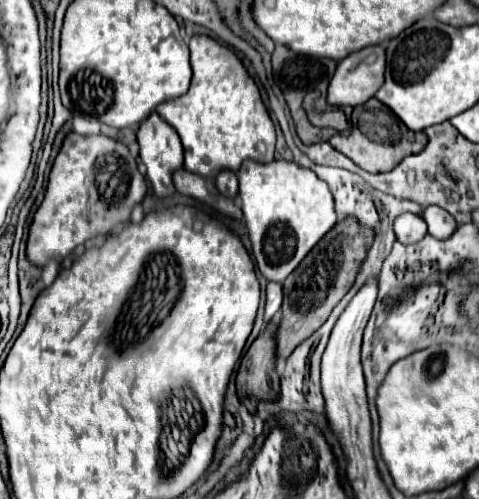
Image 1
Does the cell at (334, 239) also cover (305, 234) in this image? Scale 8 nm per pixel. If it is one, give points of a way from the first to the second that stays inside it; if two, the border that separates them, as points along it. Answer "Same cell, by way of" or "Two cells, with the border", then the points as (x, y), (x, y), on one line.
Two cells, with the border (282, 283), (297, 268), (301, 260), (317, 245), (317, 242), (329, 230), (333, 229), (339, 218)

